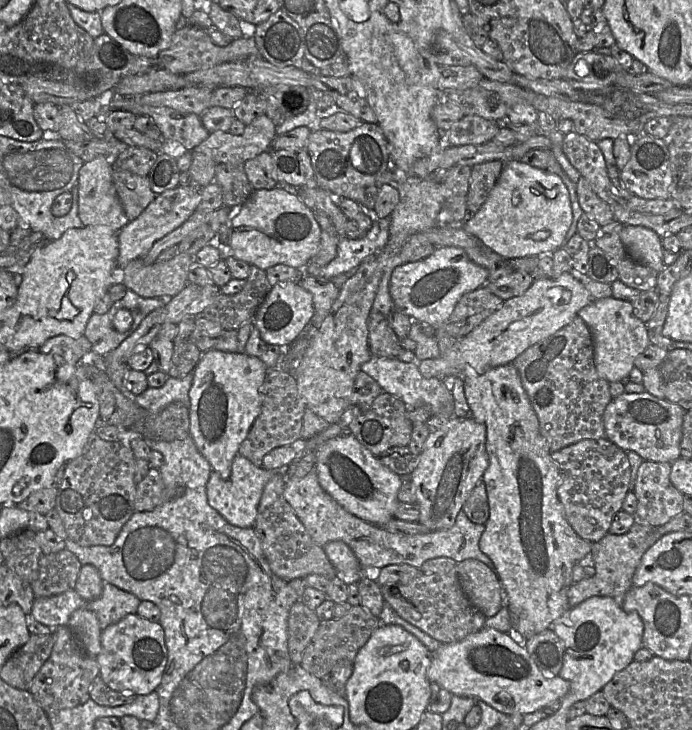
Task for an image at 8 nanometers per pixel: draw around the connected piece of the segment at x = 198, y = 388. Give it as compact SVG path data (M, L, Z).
M210 349L202 353L193 370L189 391L190 435L199 452L221 478L228 479L234 457L261 412L261 387L270 369L245 352Z

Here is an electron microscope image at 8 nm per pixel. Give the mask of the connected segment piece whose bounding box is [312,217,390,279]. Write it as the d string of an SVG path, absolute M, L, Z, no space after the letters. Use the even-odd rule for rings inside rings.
M380 218L373 222L372 227L367 232L367 234L359 239L351 239L347 236L339 237L337 255L336 257L325 267L318 269L317 275L312 276L321 276L327 279L349 273L350 271L355 270L359 264L365 260L367 257L377 253L388 243L389 239L389 225L390 219Z

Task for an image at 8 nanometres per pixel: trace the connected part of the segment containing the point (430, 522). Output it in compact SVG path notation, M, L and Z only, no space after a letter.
M452 417L444 423L432 425L431 431L419 454L418 463L411 473L411 483L415 489L415 504L419 508L418 523L425 526L429 532L451 528L458 513L474 487L482 480L488 466L489 458L485 448L486 427L471 418Z

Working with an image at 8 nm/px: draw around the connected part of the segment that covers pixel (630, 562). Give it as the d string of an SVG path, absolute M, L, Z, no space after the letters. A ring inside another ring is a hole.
M637 520L631 529L623 535L606 534L600 541L593 543L590 552L596 573L586 577L576 584L572 584L568 591L570 608L578 606L594 596L612 598L620 607L623 606L627 592L633 587L633 576L646 551L660 538L660 533L654 533L658 526L650 526Z

